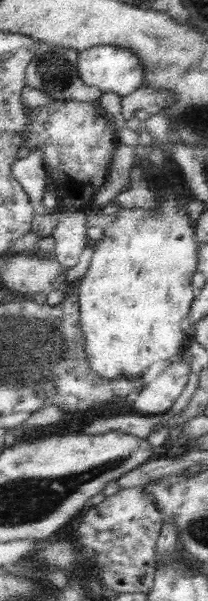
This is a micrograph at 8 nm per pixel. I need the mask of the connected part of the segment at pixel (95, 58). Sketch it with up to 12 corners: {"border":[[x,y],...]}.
{"border":[[98,45],[79,52],[87,85],[125,97],[146,83],[130,49]]}

